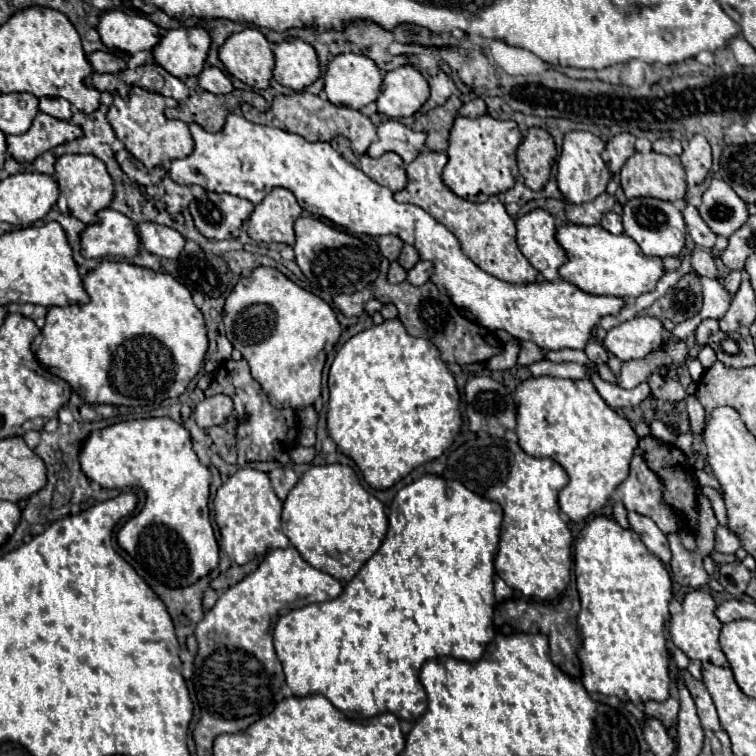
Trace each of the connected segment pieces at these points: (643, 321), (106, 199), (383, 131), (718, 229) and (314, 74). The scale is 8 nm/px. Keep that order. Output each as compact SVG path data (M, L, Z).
M636 316L612 328L604 338L604 346L622 362L636 360L658 348L664 340L664 332L666 330L660 320L650 316Z
M64 154L56 160L56 182L60 188L58 208L64 216L74 216L82 220L84 224L96 222L96 212L102 208L108 208L114 196L112 178L106 172L106 166L102 160L98 160L92 154Z
M398 120L378 124L378 140L370 144L368 156L380 158L386 152L396 152L404 162L412 162L424 148L426 132L414 132Z
M712 178L698 210L710 230L724 238L730 238L748 220L746 202L720 178Z
M286 38L276 46L274 56L274 80L292 90L304 90L320 78L318 54L308 42L300 38Z

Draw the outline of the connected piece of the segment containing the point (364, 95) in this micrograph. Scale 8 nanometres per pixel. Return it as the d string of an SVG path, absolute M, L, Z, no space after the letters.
M354 52L334 56L324 76L328 100L336 106L350 106L356 110L374 102L380 94L380 86L382 72L374 60Z

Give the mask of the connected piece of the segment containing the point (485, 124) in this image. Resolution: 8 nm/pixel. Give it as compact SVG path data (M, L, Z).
M488 114L480 118L454 120L448 140L448 164L442 172L444 184L464 200L484 202L492 194L506 192L514 186L518 176L514 150L522 140L522 132L514 120L496 120Z

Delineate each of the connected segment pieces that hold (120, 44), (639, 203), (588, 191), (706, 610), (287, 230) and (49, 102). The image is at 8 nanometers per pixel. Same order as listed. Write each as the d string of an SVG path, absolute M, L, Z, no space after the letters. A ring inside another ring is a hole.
M108 10L100 16L98 34L110 50L122 50L128 54L136 54L138 50L152 50L160 42L160 28L152 20L144 16L128 16L120 10Z
M656 198L628 200L624 204L622 222L624 222L624 232L636 240L636 244L642 248L646 256L658 256L658 258L680 256L680 252L684 250L686 236L682 228L686 228L686 222L682 218L682 212L672 202L664 202Z
M571 131L564 136L564 146L562 146L562 154L558 160L558 188L564 194L564 198L572 204L586 204L588 200L594 200L596 196L600 196L606 190L608 178L610 178L610 170L602 160L602 152L604 152L604 142L588 131Z
M706 590L688 592L682 602L682 612L678 612L670 618L670 638L692 660L712 662L716 666L728 666L728 660L718 644L718 634L720 634L722 622L716 616L716 606L718 606L718 602L714 600L714 596L710 592L706 592Z
M274 188L252 212L248 236L258 242L294 244L294 222L302 214L294 194L286 188Z
M44 96L40 98L40 110L44 114L50 114L58 120L70 120L72 118L72 104L64 98L50 98L50 96Z

